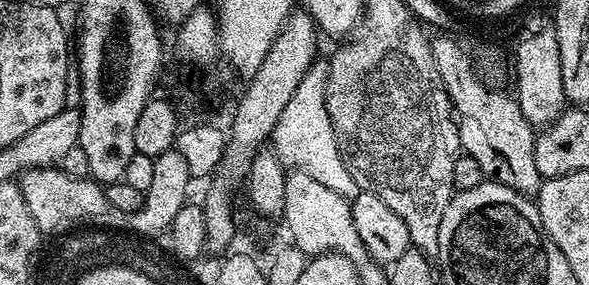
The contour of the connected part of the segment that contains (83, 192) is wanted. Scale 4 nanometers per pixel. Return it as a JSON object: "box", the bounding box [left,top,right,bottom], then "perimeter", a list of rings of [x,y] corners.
{"box":[17,149,191,237],"perimeter":[[[170,149],[164,155],[154,158],[153,180],[150,189],[144,194],[143,206],[137,212],[117,211],[109,203],[107,190],[100,182],[83,177],[70,177],[62,173],[62,168],[29,169],[18,178],[17,184],[23,190],[25,203],[33,215],[40,234],[61,237],[83,225],[100,225],[103,229],[121,229],[135,231],[141,235],[153,235],[166,232],[173,219],[189,199],[191,172],[180,152]]]}

